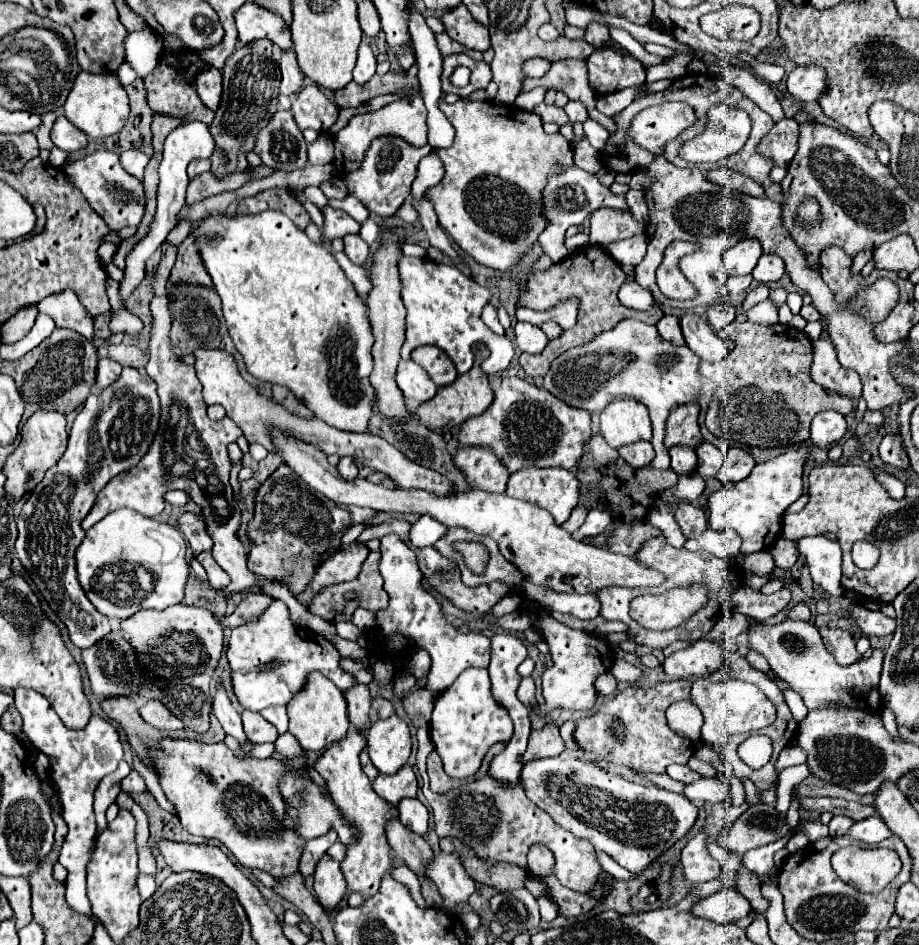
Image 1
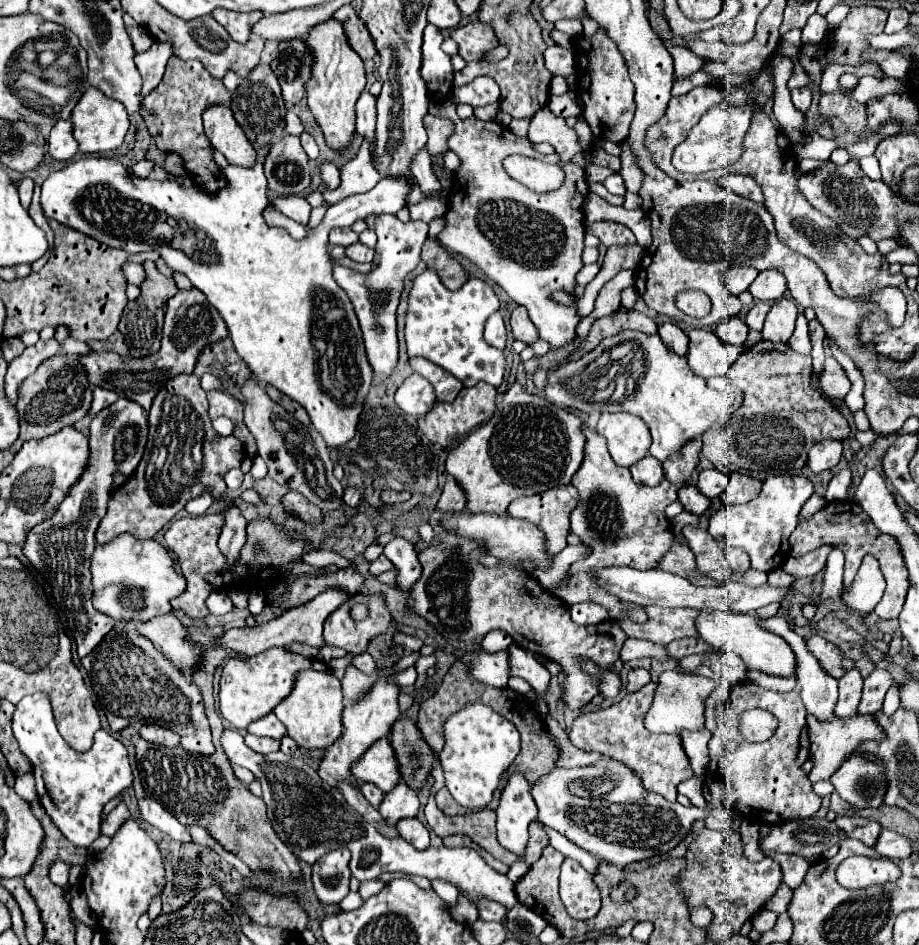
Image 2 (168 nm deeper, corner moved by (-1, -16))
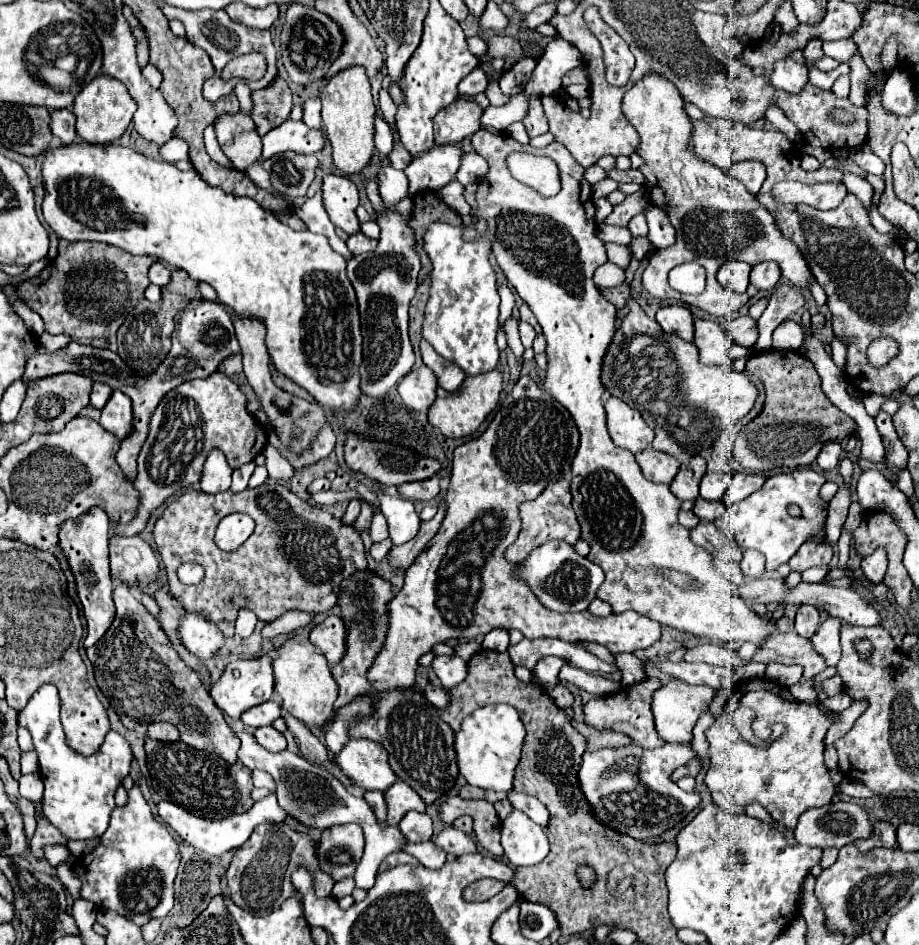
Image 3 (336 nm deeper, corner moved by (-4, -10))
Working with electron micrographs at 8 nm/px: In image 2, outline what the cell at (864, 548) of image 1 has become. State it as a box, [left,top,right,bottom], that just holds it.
[843,554,885,614]

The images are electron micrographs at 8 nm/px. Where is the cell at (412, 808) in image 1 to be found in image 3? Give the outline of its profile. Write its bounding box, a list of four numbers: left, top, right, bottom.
[398,812,432,842]

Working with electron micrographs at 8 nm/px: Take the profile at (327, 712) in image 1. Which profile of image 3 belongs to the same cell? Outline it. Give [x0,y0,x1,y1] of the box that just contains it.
[272,636,338,728]

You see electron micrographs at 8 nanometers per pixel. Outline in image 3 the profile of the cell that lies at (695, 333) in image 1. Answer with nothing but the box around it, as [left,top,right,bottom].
[694,320,748,366]

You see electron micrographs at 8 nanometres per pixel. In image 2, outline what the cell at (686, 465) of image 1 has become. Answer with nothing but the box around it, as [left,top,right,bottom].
[677,482,711,516]

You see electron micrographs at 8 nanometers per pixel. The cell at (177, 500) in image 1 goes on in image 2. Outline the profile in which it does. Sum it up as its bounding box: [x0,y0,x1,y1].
[185,494,213,516]

